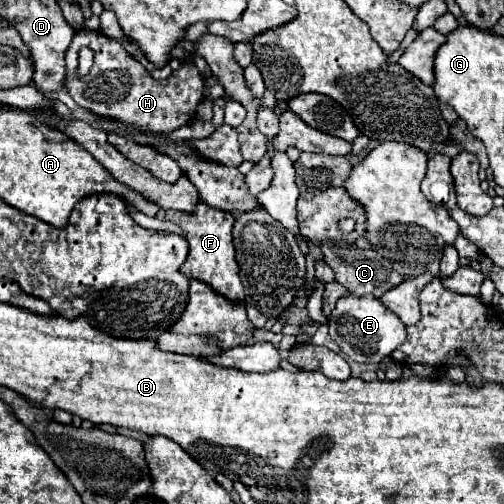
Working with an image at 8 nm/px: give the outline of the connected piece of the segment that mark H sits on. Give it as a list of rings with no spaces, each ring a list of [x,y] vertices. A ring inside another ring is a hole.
[[[79,30],[65,54],[67,62],[67,90],[73,96],[73,100],[85,108],[87,112],[99,116],[99,118],[111,118],[119,120],[127,126],[133,126],[143,132],[171,132],[185,124],[189,124],[195,118],[197,104],[203,100],[203,78],[189,60],[187,64],[181,64],[177,72],[173,72],[167,80],[153,80],[149,72],[125,52],[125,48],[99,32],[87,32]],[[81,46],[87,46],[95,54],[93,68],[87,76],[79,76],[79,50]]]

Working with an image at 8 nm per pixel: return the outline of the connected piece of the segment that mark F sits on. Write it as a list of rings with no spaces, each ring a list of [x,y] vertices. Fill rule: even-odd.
[[[205,202],[197,204],[195,214],[183,214],[177,210],[165,210],[163,212],[165,220],[175,222],[183,232],[185,238],[189,242],[189,258],[185,260],[185,264],[181,266],[181,272],[187,278],[195,278],[205,282],[207,286],[211,286],[217,294],[225,296],[227,300],[243,300],[243,284],[239,278],[239,266],[237,266],[235,248],[231,242],[231,228],[233,228],[233,214],[223,212],[223,210],[215,210],[211,206],[207,206]]]

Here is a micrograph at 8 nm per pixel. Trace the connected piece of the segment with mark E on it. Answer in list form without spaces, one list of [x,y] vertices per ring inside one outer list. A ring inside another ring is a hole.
[[[347,294],[339,300],[341,302],[337,302],[335,310],[329,316],[329,334],[347,358],[363,364],[379,364],[383,358],[391,356],[391,352],[399,344],[405,342],[405,324],[393,312],[389,312],[377,298]]]

